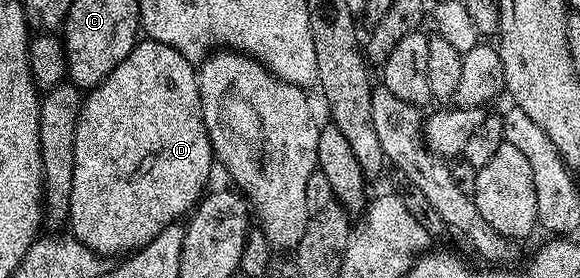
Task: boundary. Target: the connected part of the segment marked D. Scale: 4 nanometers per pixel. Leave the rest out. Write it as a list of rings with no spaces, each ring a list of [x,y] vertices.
[[[146,38],[135,44],[133,50],[108,74],[108,78],[97,88],[89,89],[82,105],[82,112],[78,115],[76,126],[76,142],[74,143],[74,177],[72,178],[72,194],[70,195],[70,214],[68,225],[72,231],[73,239],[88,246],[103,258],[111,258],[117,252],[133,254],[143,248],[149,240],[156,238],[156,234],[164,231],[169,224],[179,223],[197,205],[207,191],[206,183],[210,180],[210,167],[215,167],[214,152],[210,149],[210,139],[202,121],[202,107],[198,97],[198,74],[195,65],[184,59],[179,52],[172,50],[172,46],[161,44]]]

